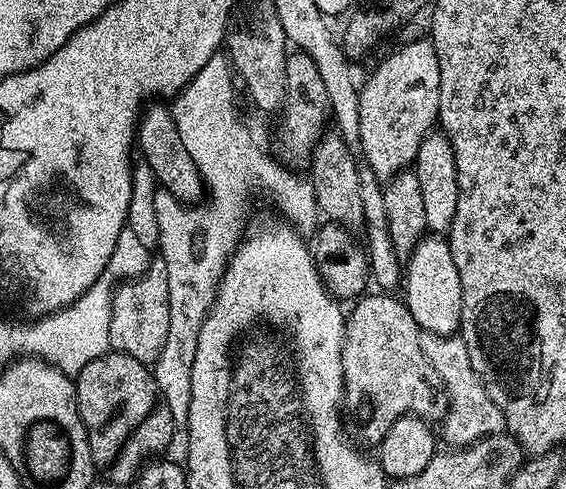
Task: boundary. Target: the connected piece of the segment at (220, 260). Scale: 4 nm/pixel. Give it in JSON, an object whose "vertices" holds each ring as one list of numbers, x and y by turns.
{"vertices":[[215,54,204,62,200,74,196,74,169,105,180,142,184,142,184,150,188,150,202,175,208,195,201,202,192,204,183,204,165,190,158,190,154,196,158,248,168,270,168,339,164,341,164,350,160,350,160,358,152,365,154,381,164,404,173,405,174,400,190,395,192,362,196,358,200,326,204,326,210,307,218,297,218,284,226,263,247,231,242,211,250,200,250,192,267,192,271,202,299,233,313,233,320,224,314,183,278,163,268,152,266,156,265,150,254,141,253,134,242,125,234,109,234,80,236,84,229,55]]}

